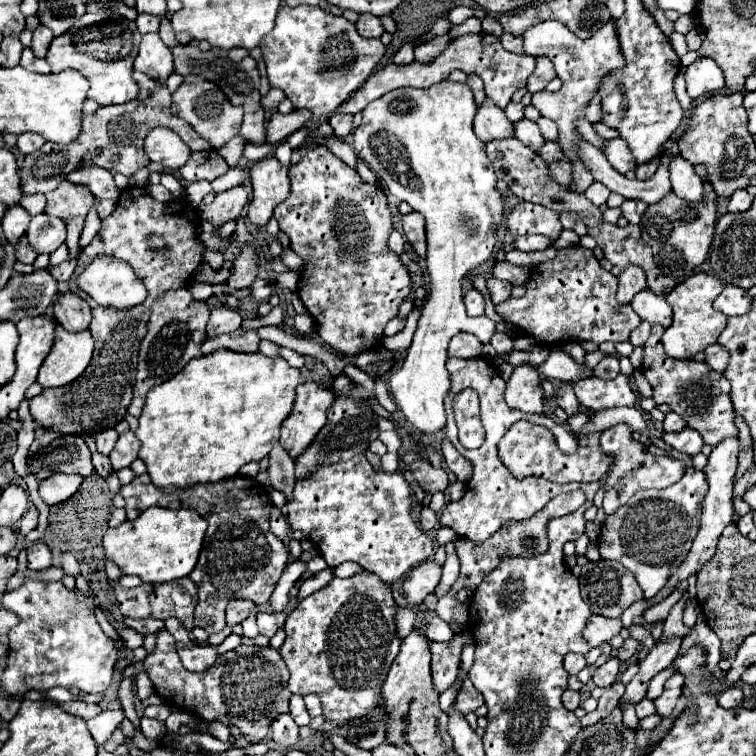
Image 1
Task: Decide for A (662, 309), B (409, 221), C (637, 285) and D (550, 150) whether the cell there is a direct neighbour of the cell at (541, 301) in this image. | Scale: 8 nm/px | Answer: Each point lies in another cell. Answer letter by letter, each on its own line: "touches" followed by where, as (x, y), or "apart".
A: touches (635, 312)
B: apart
C: touches (616, 295)
D: apart

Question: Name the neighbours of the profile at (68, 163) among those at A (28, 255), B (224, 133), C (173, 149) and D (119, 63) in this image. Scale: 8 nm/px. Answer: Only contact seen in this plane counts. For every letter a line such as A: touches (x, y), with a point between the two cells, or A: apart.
A: apart
B: touches (188, 124)
C: touches (168, 128)
D: touches (129, 100)

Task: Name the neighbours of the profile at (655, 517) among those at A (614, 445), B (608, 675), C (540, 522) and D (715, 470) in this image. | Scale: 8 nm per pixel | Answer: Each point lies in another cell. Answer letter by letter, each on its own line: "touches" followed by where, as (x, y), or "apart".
A: touches (648, 488)
B: apart
C: apart
D: touches (694, 537)

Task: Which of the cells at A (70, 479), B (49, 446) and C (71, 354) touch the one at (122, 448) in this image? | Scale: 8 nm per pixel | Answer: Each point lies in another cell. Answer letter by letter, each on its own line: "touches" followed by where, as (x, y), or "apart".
A: apart
B: apart
C: apart

